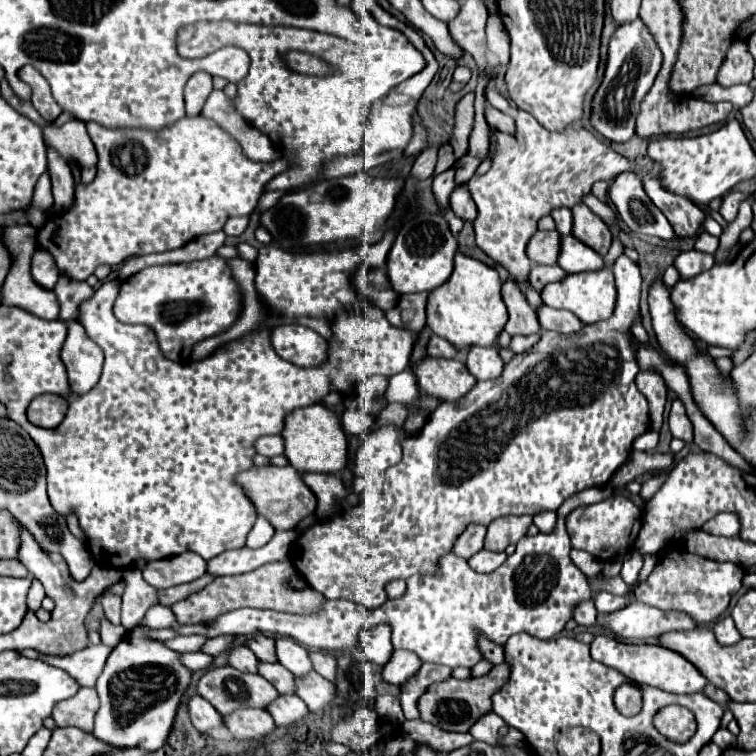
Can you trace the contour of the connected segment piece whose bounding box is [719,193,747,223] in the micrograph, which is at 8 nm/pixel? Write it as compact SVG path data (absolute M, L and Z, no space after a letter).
M727 193L725 195L725 199L723 199L723 203L721 203L721 209L719 209L719 213L728 223L733 221L735 217L737 217L737 209L739 209L739 203L741 203L741 199L745 199L747 195L743 195L743 193Z

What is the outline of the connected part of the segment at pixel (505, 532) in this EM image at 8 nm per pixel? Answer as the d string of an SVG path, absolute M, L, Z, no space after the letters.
M499 517L497 521L489 523L487 537L485 537L485 549L489 551L505 551L507 545L517 543L521 537L527 535L527 529L533 525L533 517Z

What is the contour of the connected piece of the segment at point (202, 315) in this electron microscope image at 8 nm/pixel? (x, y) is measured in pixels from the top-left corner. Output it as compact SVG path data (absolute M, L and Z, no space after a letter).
M211 257L193 263L147 267L121 283L113 313L121 323L149 325L159 339L163 355L177 363L191 359L193 343L225 331L241 309L241 295L225 259Z

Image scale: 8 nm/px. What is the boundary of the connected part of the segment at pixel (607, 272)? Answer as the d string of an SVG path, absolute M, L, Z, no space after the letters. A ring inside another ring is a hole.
M609 267L601 271L585 271L585 273L575 273L567 275L559 283L551 283L541 291L541 299L545 305L553 309L567 309L575 313L583 323L597 323L613 315L615 303L617 303L617 289L615 289L615 277Z

